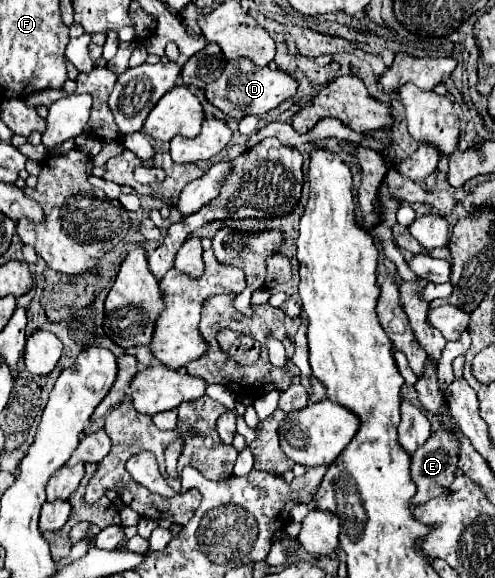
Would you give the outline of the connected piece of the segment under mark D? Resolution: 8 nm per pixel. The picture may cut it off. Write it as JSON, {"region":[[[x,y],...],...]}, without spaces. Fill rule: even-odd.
{"region":[[[229,60],[225,64],[223,74],[205,86],[205,98],[207,102],[211,102],[215,108],[219,108],[223,114],[241,120],[245,116],[263,116],[269,110],[277,108],[281,102],[285,102],[287,98],[291,98],[297,92],[297,82],[281,72],[281,70],[273,70],[269,66],[265,68],[255,68],[249,64],[249,60]]]}

